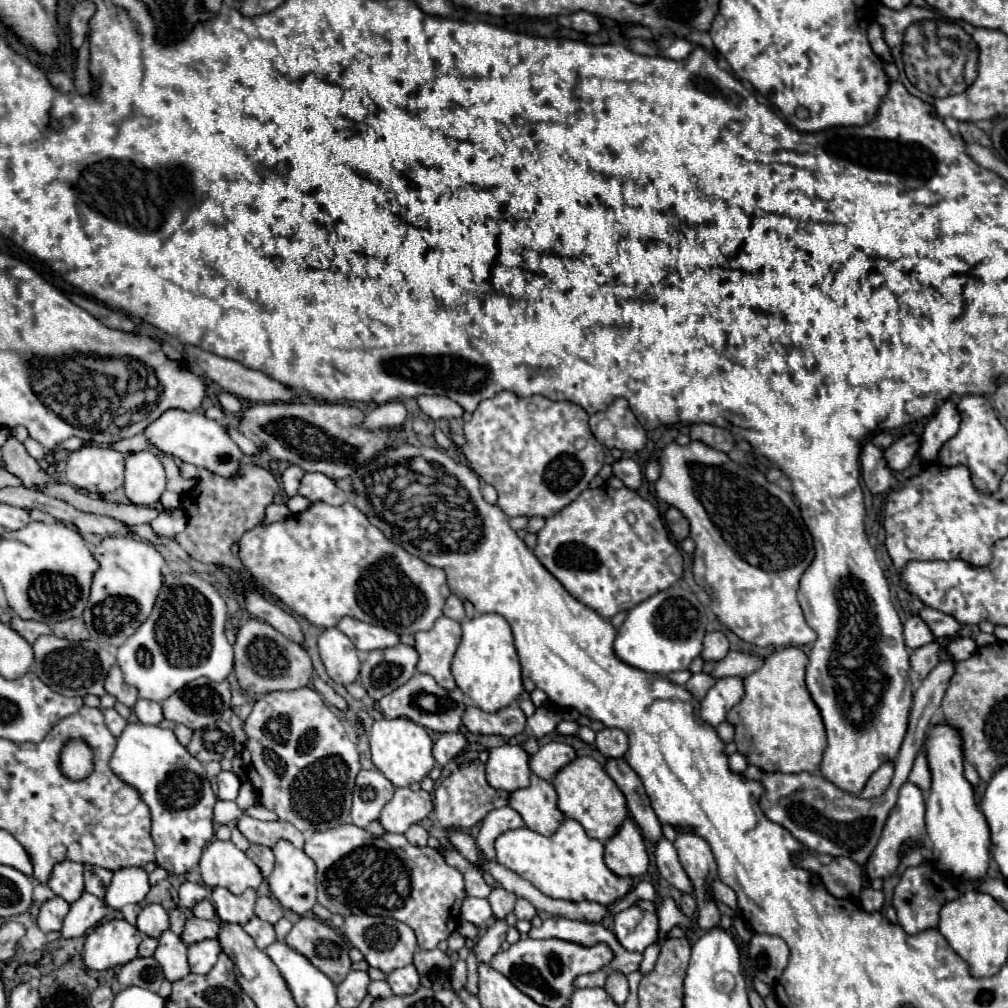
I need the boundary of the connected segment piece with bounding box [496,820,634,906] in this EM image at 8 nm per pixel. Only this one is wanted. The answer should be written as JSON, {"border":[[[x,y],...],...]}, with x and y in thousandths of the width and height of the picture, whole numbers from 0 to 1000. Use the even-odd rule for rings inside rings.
{"border":[[[560,813],[550,829],[538,829],[526,821],[500,825],[492,831],[492,853],[528,875],[538,887],[556,893],[583,893],[601,899],[621,889],[629,877],[625,869],[621,875],[617,869],[611,869],[601,861],[597,835],[581,829],[579,821],[571,813]]]}

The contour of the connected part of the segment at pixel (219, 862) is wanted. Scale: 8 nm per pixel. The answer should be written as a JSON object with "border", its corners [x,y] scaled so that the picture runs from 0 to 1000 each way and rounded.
{"border":[[[210,833],[198,851],[198,869],[206,881],[226,881],[230,887],[240,887],[244,881],[256,881],[260,871],[258,861],[230,835]]]}

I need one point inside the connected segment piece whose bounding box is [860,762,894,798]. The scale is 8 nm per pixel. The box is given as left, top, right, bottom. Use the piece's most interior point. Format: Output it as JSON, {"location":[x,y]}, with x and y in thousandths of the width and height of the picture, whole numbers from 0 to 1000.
{"location":[872,775]}

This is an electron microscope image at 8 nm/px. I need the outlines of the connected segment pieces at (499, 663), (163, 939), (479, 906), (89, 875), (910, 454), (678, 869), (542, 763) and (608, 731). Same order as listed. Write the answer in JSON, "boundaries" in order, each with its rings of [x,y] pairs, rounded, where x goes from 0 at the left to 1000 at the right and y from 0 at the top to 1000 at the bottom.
{"boundaries":[[[[476,609],[466,615],[458,615],[458,635],[448,653],[448,671],[452,681],[480,706],[494,706],[508,698],[520,687],[516,657],[510,643],[506,619],[496,609]]],[[[171,923],[161,925],[157,931],[157,940],[153,944],[153,950],[159,954],[163,968],[169,974],[181,972],[188,966],[187,952],[185,952],[185,937],[181,937],[179,929],[175,929]]],[[[464,889],[458,895],[458,903],[456,903],[456,911],[458,913],[464,913],[464,915],[476,919],[476,917],[482,917],[486,909],[488,909],[488,901],[486,901],[482,891],[468,891],[468,889]]],[[[91,857],[83,859],[83,877],[85,877],[85,885],[101,891],[105,887],[105,881],[109,879],[111,873],[111,865],[105,861],[97,861]]],[[[901,431],[901,433],[895,433],[893,437],[889,437],[877,448],[877,452],[879,452],[885,466],[897,466],[897,464],[901,464],[905,460],[911,446],[913,446],[913,433]]],[[[655,831],[655,833],[651,835],[651,839],[649,839],[649,851],[651,851],[653,865],[657,865],[657,869],[659,869],[667,879],[671,879],[671,881],[677,883],[677,885],[685,885],[685,887],[687,887],[685,871],[681,869],[681,865],[677,865],[677,857],[675,857],[673,847],[671,847],[671,841],[667,839],[665,833]]],[[[544,736],[540,740],[536,740],[536,744],[532,748],[526,750],[526,764],[540,772],[540,774],[548,774],[550,768],[562,760],[563,756],[567,756],[571,752],[571,746],[567,740],[560,738],[560,736]]],[[[597,722],[591,728],[591,742],[601,752],[617,752],[623,744],[623,732],[613,722]]]]}

